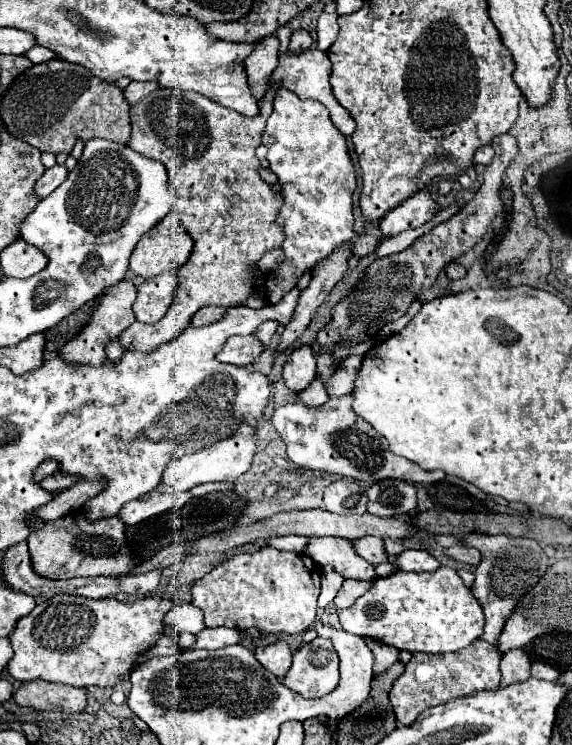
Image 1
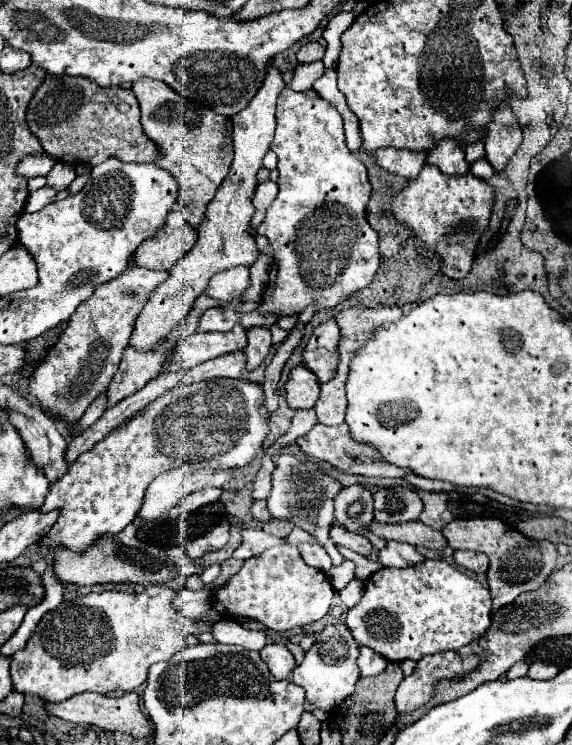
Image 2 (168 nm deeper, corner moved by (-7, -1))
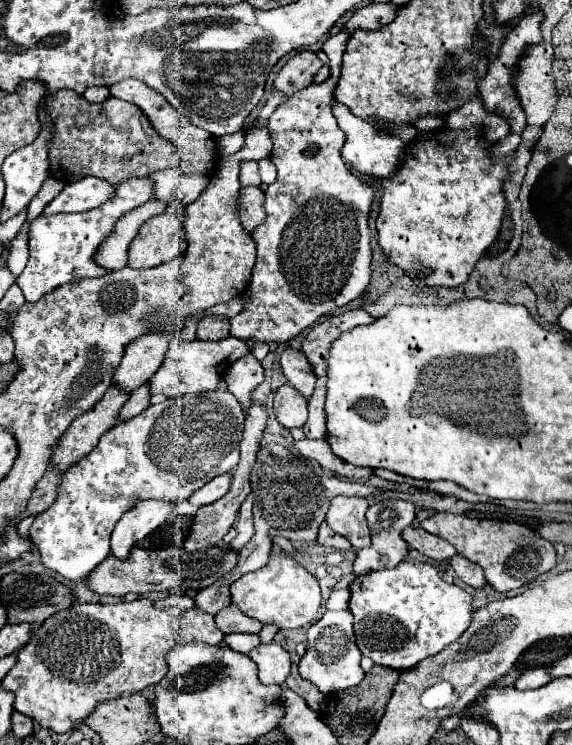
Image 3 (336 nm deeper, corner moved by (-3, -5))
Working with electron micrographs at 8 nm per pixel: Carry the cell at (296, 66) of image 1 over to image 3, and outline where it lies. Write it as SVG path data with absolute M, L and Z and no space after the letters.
M331 101L331 111L347 137L345 145L341 149L341 155L349 165L353 165L357 171L361 171L365 175L373 175L373 177L389 177L389 175L393 175L393 171L397 171L397 165L401 165L401 159L405 157L405 147L407 147L405 141L401 141L395 135L377 133L373 127L369 127L369 123L365 123L363 119L357 119L339 101Z

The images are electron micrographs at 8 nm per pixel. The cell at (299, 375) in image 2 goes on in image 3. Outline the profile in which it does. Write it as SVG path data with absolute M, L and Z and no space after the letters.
M287 383L275 391L273 411L285 429L301 427L307 421L307 399Z

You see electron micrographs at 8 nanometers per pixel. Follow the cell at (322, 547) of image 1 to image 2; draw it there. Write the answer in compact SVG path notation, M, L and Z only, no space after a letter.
M343 561L339 567L333 567L333 569L329 569L327 571L327 577L329 577L329 581L331 581L331 585L333 585L333 589L337 589L337 591L341 591L349 581L353 581L353 575L355 573L355 563L353 561Z

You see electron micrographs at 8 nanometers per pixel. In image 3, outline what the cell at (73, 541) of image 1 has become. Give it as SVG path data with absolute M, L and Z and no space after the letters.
M171 545L159 551L149 551L141 547L133 547L129 551L129 559L113 559L113 555L107 555L87 577L85 583L93 593L99 595L117 595L125 597L129 593L133 595L145 595L145 593L161 593L175 587L181 589L203 589L211 583L219 581L229 573L237 563L237 553L231 549L219 549L211 547L205 551L189 553L183 547Z

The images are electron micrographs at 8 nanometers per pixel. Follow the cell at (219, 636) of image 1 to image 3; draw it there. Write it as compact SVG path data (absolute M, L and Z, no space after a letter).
M229 633L229 635L225 635L223 641L229 649L233 649L237 653L245 653L245 655L261 643L259 635L247 635L247 633Z

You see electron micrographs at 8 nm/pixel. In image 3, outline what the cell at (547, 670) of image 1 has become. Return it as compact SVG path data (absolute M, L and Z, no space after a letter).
M537 667L537 669L527 669L525 673L519 675L519 679L515 681L515 685L519 689L537 689L545 683L549 683L551 677L549 677L549 669L545 667Z

